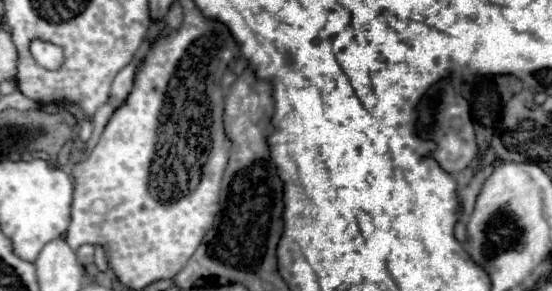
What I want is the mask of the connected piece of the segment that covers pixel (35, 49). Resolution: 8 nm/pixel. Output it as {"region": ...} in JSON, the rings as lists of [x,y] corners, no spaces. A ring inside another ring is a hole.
{"region":[[[42,39],[30,41],[30,55],[44,69],[60,69],[64,57],[60,45],[50,45],[50,41],[42,41]]]}

